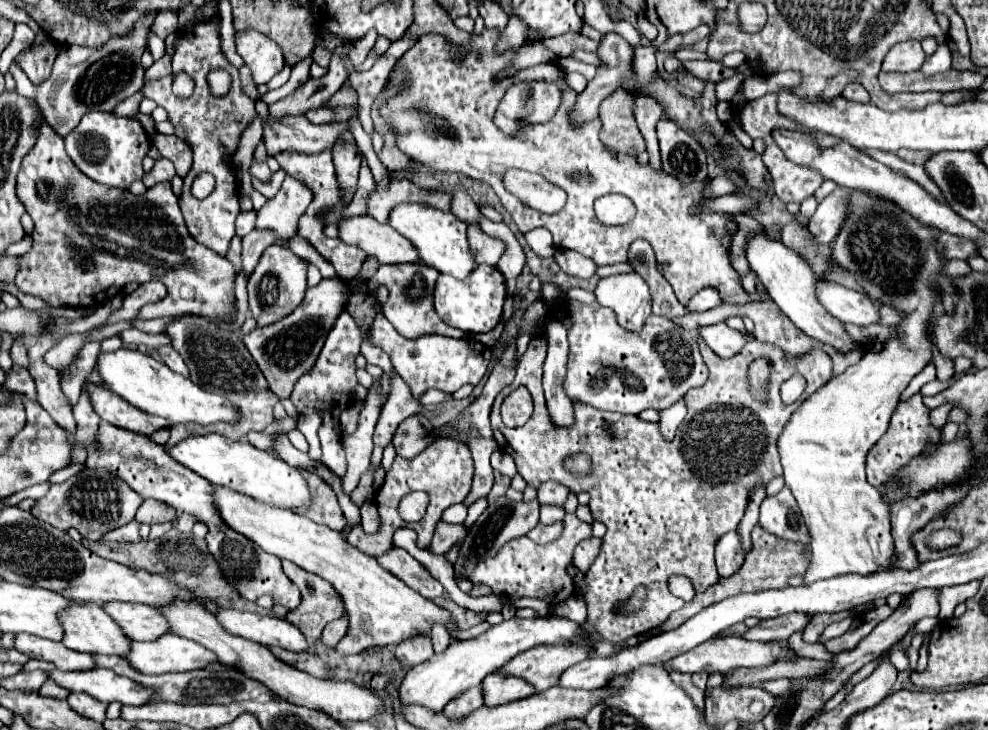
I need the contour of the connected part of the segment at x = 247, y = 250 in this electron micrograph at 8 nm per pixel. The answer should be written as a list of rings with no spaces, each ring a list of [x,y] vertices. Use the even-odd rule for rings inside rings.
[[[254,229],[242,239],[242,269],[250,275],[256,267],[262,251],[276,241],[274,233],[268,233],[268,229]]]

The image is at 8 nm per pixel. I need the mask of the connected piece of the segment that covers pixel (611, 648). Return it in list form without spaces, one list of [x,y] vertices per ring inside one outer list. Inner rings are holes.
[[[554,615],[534,617],[534,619],[512,617],[508,621],[502,621],[500,625],[494,625],[492,629],[488,629],[486,633],[474,639],[450,643],[446,653],[434,655],[422,665],[410,669],[400,685],[402,705],[420,705],[420,707],[428,707],[430,711],[438,713],[444,709],[448,701],[452,701],[452,697],[458,697],[460,693],[464,693],[464,689],[480,685],[488,673],[494,673],[498,667],[502,667],[508,659],[516,657],[518,653],[524,653],[526,649],[532,649],[536,645],[552,645],[556,641],[582,641],[584,637],[592,645],[590,655],[596,655],[596,657],[614,657],[622,649],[630,647],[630,645],[610,643],[598,635],[586,633],[580,623],[564,619],[564,617],[554,617]]]

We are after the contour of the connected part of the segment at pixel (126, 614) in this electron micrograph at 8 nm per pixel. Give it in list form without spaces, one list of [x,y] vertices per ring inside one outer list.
[[[112,601],[104,603],[102,609],[120,625],[120,629],[132,641],[156,641],[160,635],[168,633],[166,619],[150,605]]]

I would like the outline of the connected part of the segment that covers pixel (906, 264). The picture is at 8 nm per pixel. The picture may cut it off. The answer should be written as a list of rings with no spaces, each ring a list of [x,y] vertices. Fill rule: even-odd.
[[[852,189],[852,213],[844,221],[844,229],[836,235],[832,243],[832,261],[846,269],[864,293],[876,303],[888,303],[900,313],[900,323],[894,327],[896,333],[884,341],[880,351],[868,351],[864,357],[848,367],[842,375],[832,377],[824,387],[812,393],[792,415],[778,439],[778,451],[784,467],[784,481],[792,495],[798,501],[806,527],[810,531],[812,561],[804,575],[804,585],[812,581],[828,579],[834,575],[846,573],[878,573],[892,569],[890,561],[894,559],[894,541],[890,535],[890,503],[884,501],[884,495],[866,481],[864,459],[868,449],[886,433],[890,417],[900,403],[902,391],[908,387],[912,377],[920,373],[926,363],[932,359],[932,329],[934,329],[934,307],[940,301],[942,293],[942,269],[948,261],[936,253],[936,229],[912,221],[908,213],[900,213],[892,201],[880,201],[880,197],[868,197],[860,189]]]

